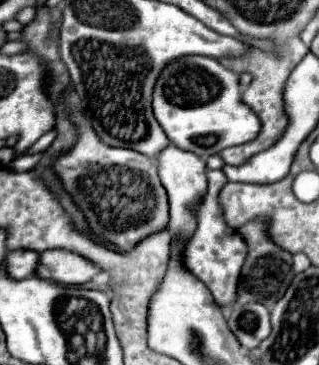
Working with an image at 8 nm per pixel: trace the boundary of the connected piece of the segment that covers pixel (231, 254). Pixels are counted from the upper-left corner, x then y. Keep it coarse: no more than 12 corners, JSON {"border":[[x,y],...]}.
{"border":[[207,170],[209,190],[185,266],[219,306],[233,304],[247,246],[217,202],[227,176]]}

